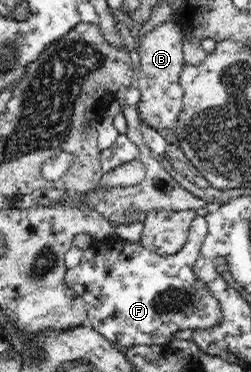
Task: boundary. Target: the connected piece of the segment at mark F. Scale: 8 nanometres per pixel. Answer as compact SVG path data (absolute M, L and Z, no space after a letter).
M199 213L192 220L186 243L182 246L182 249L180 249L179 252L173 253L172 255L161 256L156 254L156 252L152 252L148 248L144 247L140 242L132 243L131 241L122 241L116 235L112 235L108 238L104 238L103 240L94 242L89 248L83 250L82 261L80 261L76 267L72 267L72 269L67 270L67 272L64 274L64 279L66 285L68 285L70 289L73 289L78 295L81 295L83 300L86 302L89 319L88 325L96 330L96 332L101 333L102 336L106 337L108 341L112 343L112 345L118 344L119 346L124 346L127 348L132 348L136 345L165 346L174 341L173 336L179 331L184 331L187 329L190 329L192 332L195 330L208 330L214 328L223 321L223 310L222 306L220 306L220 302L216 300L214 294L208 290L208 286L206 286L206 284L204 284L204 282L202 282L202 280L196 276L196 272L194 272L194 264L200 255L201 247L206 236L207 221L205 220L203 213Z

